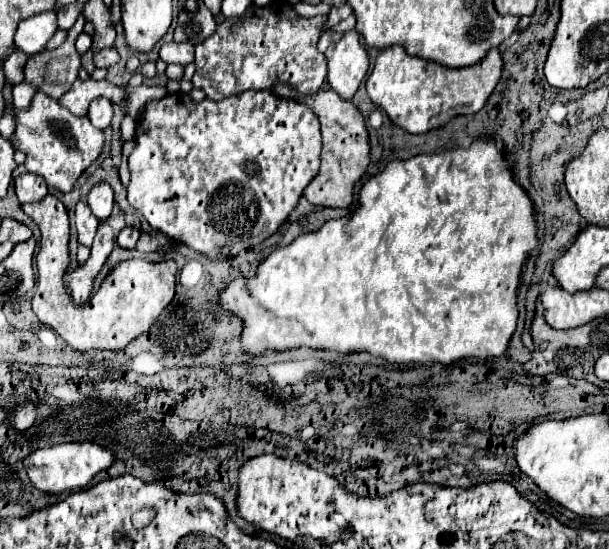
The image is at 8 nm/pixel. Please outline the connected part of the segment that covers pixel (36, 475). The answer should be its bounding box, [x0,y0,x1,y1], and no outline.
[24,441,116,495]

